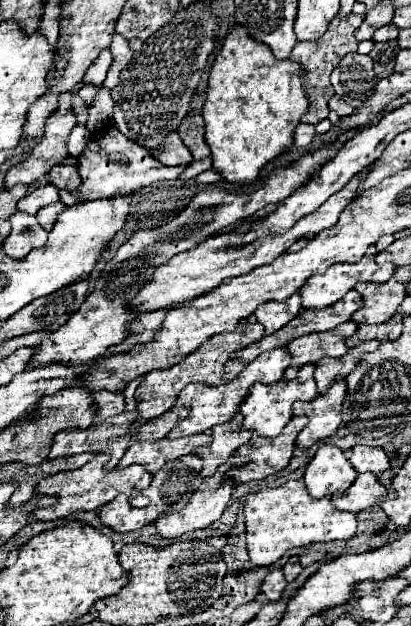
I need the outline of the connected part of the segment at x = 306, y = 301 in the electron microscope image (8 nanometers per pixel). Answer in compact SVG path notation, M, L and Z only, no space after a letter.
M372 245L358 263L336 263L326 269L324 275L310 277L310 281L306 281L306 285L302 285L300 289L302 309L330 307L338 303L360 281L386 283L392 277L394 269L390 269L390 265L380 267L374 261L376 253L376 247Z

